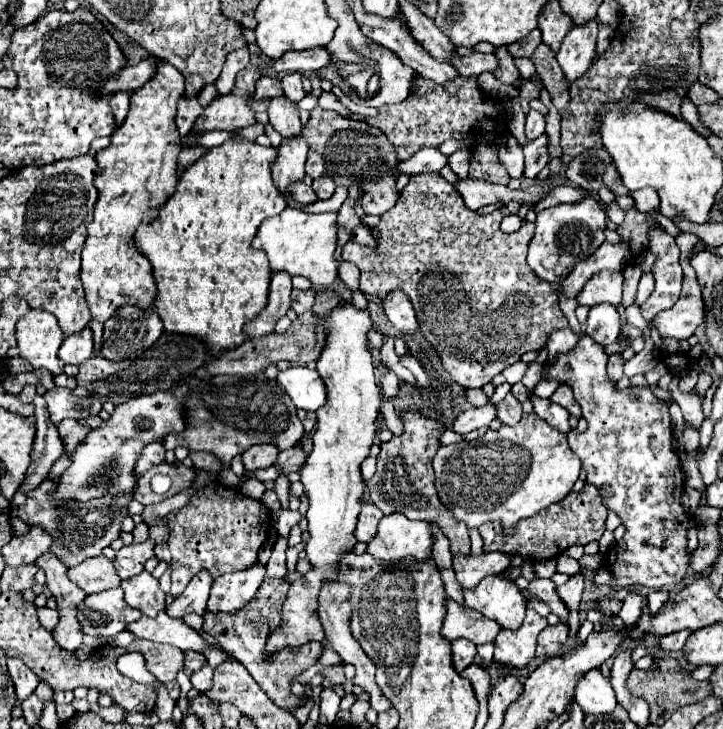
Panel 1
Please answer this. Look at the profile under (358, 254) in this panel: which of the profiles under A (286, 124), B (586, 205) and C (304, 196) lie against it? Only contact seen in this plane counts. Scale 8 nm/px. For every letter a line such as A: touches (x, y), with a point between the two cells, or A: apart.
A: apart
B: touches (530, 265)
C: apart

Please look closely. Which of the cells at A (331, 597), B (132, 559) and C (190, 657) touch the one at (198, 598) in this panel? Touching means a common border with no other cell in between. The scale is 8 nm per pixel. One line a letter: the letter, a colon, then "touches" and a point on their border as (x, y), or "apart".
A: apart
B: apart
C: apart

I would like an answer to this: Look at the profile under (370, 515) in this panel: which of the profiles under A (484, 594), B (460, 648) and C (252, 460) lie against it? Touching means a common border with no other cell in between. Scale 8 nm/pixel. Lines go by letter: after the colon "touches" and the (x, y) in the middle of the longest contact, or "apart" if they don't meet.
A: apart
B: apart
C: apart

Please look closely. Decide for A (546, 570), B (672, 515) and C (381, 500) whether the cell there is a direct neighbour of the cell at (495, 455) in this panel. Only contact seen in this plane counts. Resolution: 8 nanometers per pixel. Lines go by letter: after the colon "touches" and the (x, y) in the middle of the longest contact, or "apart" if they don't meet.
A: apart
B: touches (573, 451)
C: touches (439, 496)

